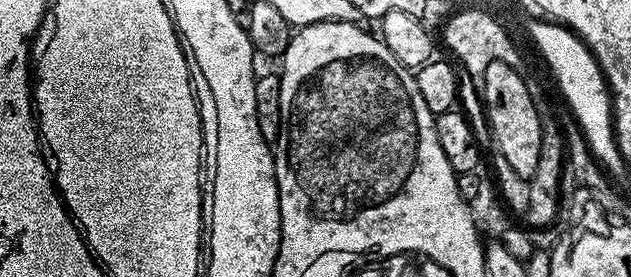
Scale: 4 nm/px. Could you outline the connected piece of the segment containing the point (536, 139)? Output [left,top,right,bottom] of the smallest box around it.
[482,58,542,179]

